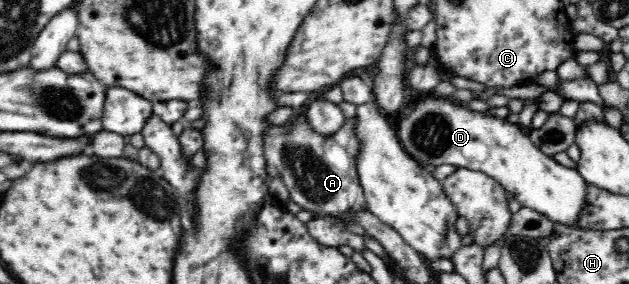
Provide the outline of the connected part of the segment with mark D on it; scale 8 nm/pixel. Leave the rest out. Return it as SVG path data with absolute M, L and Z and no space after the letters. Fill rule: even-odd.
M429 93L398 122L396 133L405 152L422 166L449 164L484 172L513 194L524 210L537 211L554 223L576 226L585 206L589 184L581 173L545 155L533 144L528 132L506 118L475 112L461 102Z

